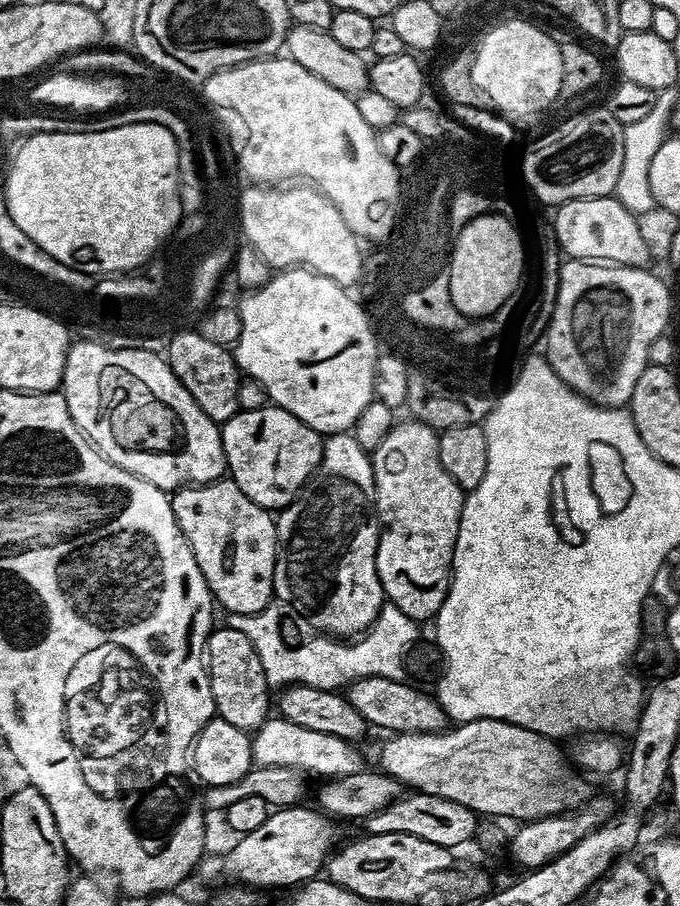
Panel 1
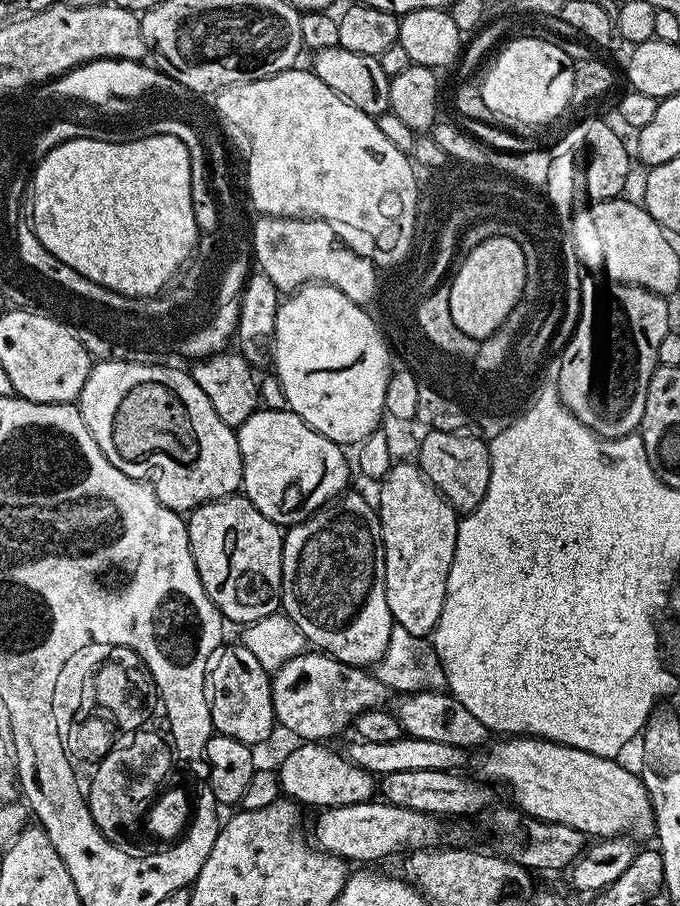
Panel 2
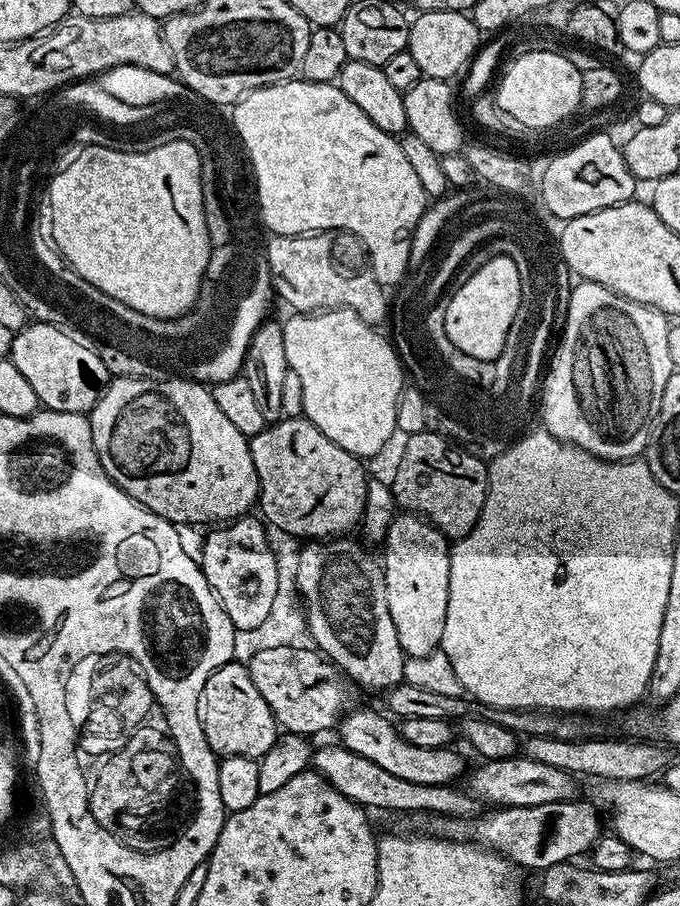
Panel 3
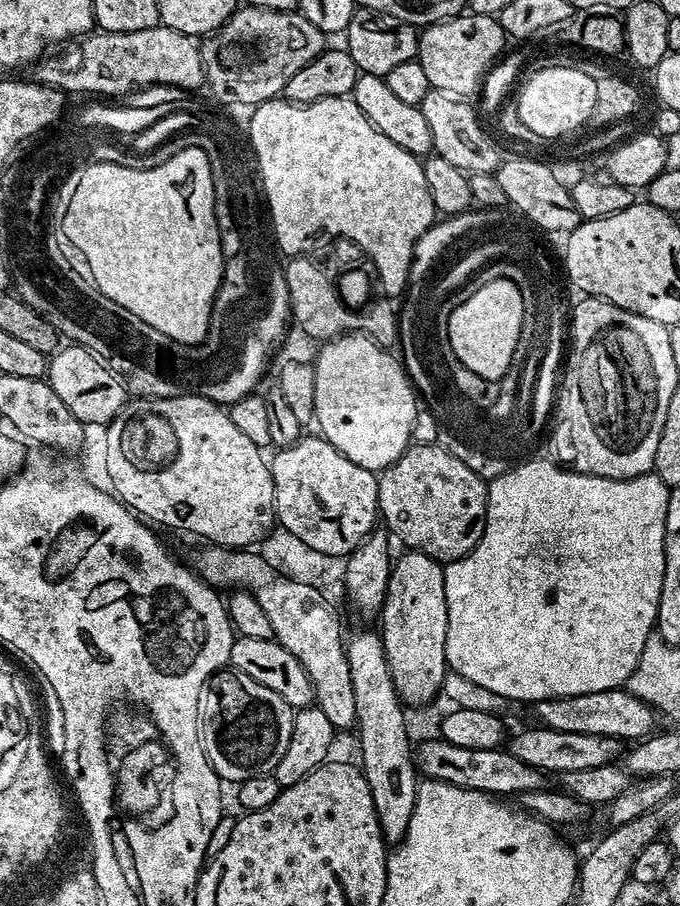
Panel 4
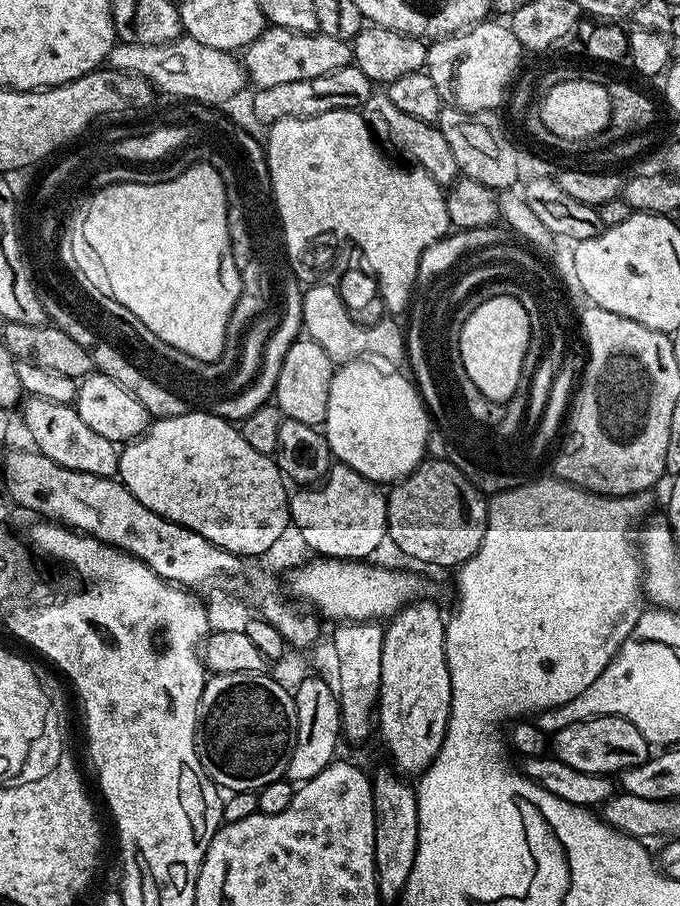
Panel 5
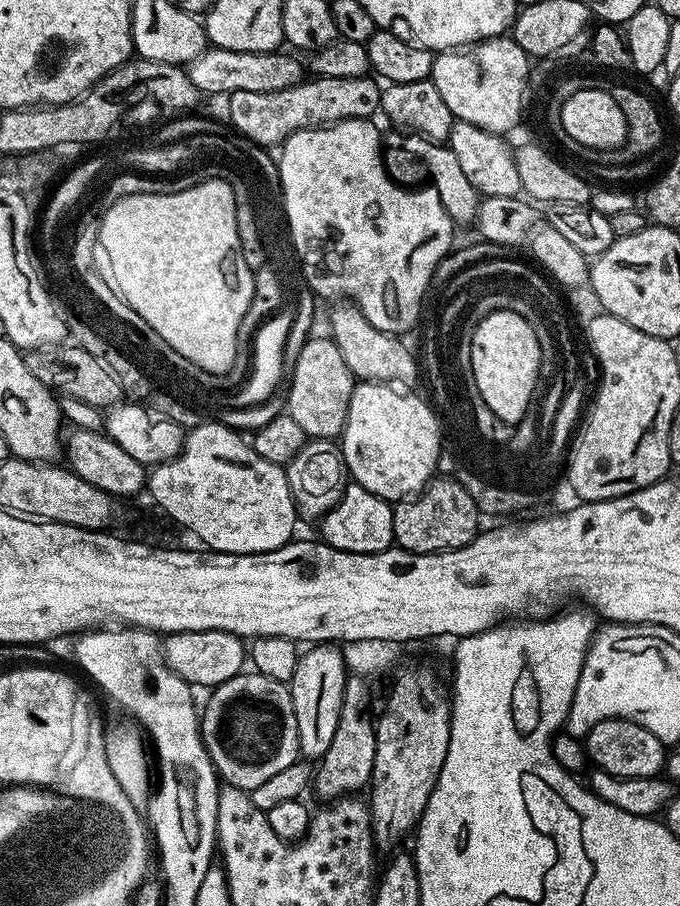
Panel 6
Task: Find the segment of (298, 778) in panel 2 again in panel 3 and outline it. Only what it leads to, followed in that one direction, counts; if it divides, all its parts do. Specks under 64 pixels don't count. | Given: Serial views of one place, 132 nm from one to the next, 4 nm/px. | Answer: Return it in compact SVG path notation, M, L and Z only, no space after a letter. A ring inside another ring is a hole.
M317 747L312 754L311 767L322 778L331 782L346 798L365 810L381 808L384 812L420 812L419 814L435 814L437 816L463 816L475 818L481 815L482 802L472 796L463 787L456 784L439 784L426 786L422 782L406 782L406 778L394 778L382 766L370 762L370 758L362 758L348 748Z

